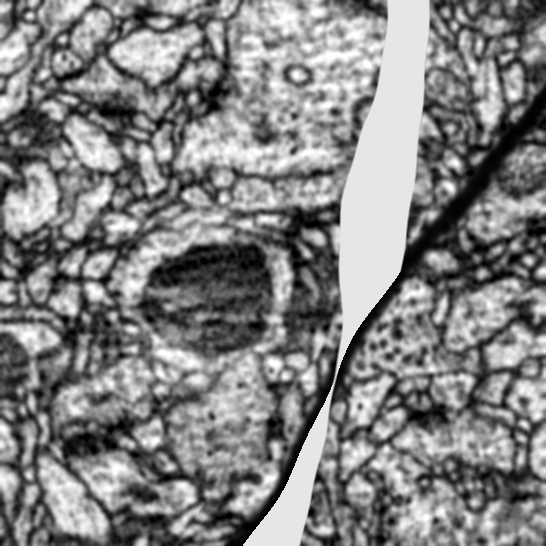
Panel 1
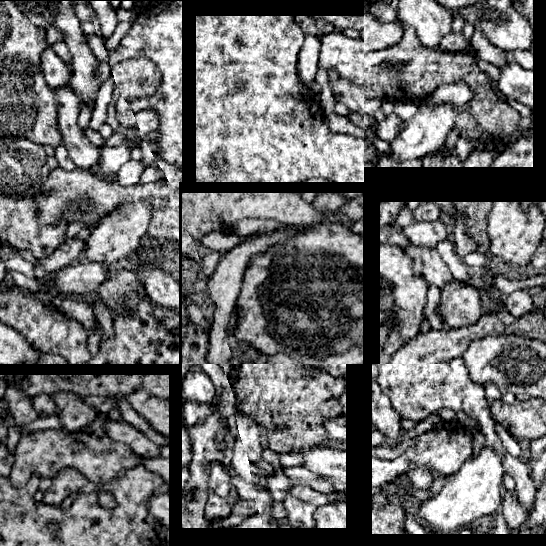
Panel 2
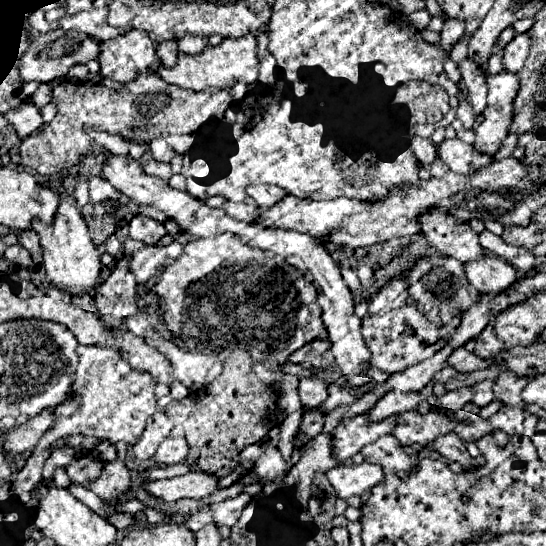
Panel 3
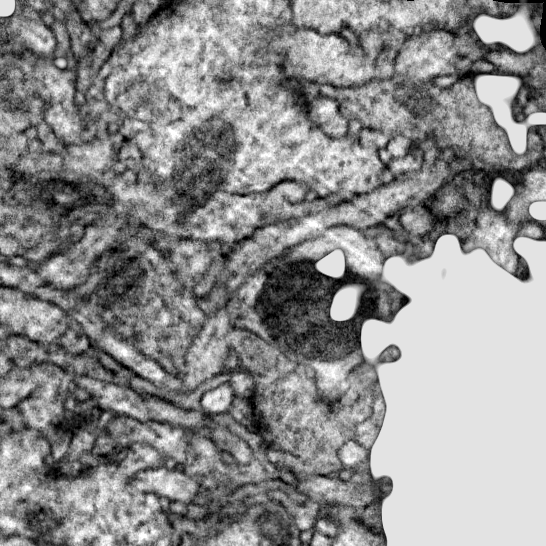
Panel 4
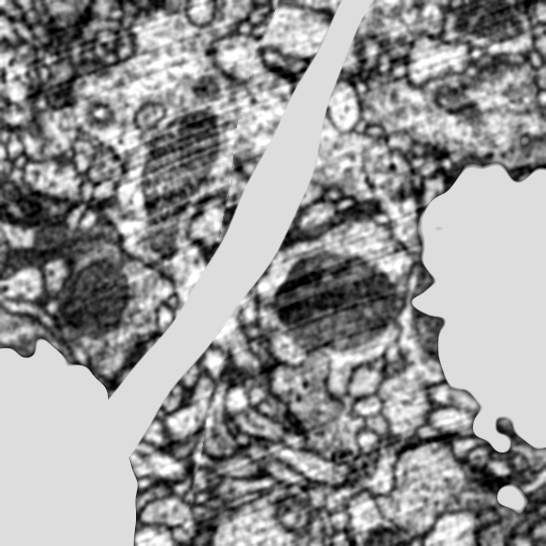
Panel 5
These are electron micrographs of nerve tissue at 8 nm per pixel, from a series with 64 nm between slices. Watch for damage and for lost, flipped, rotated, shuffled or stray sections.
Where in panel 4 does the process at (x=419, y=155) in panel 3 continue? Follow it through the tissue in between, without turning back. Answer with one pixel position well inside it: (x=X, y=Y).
(x=130, y=154)

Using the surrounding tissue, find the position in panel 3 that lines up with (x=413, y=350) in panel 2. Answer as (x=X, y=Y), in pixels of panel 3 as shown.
(x=127, y=338)

